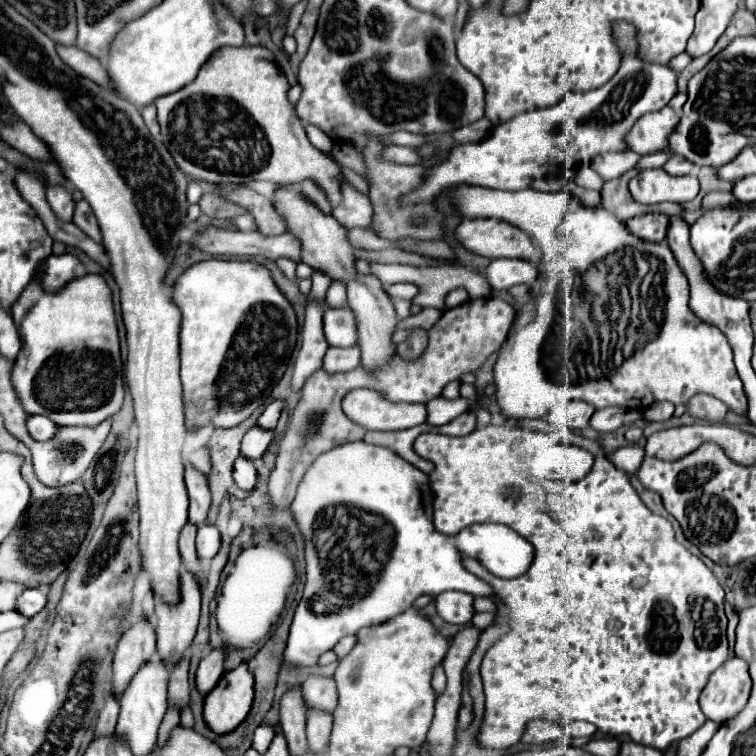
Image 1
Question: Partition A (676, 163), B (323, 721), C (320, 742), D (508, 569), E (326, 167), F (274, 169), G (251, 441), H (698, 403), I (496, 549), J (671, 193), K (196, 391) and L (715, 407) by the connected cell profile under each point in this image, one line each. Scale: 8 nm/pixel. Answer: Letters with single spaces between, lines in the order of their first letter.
A
B C
D I
E F
G
H L
J
K

